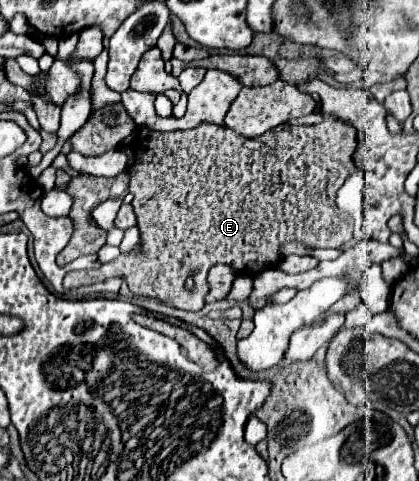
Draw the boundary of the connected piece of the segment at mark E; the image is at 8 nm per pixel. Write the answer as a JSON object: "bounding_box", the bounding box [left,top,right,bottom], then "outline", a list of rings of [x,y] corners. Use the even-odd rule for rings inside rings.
{"bounding_box":[64,118,356,312],"outline":[[[336,118],[294,128],[282,123],[254,140],[214,124],[202,124],[184,132],[148,130],[144,138],[138,138],[138,156],[130,156],[128,160],[128,172],[132,174],[130,192],[134,194],[132,206],[142,234],[142,254],[120,254],[114,262],[96,270],[68,272],[64,276],[64,288],[70,290],[108,278],[124,278],[136,296],[156,298],[166,306],[198,312],[204,308],[204,298],[210,290],[206,274],[218,262],[230,264],[240,274],[258,274],[268,266],[276,266],[284,242],[298,240],[312,248],[330,248],[330,238],[340,222],[336,192],[355,170],[356,146],[356,128]],[[188,276],[196,282],[194,292],[184,288]]]}

